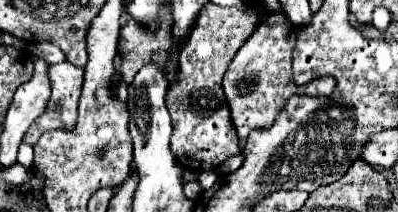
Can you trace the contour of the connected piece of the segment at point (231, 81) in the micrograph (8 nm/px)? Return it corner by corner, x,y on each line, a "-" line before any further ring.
268,21
258,25
258,29
250,35
250,39
238,49
232,59
222,87
226,95
226,103
230,109
230,119
236,129
240,143
246,143
248,133
254,129
270,129
276,115
284,109
286,101
292,93
310,93
328,97
334,91
334,79
324,77
322,81
312,81
310,85
294,85
292,81
292,49
296,41
294,27
270,27

